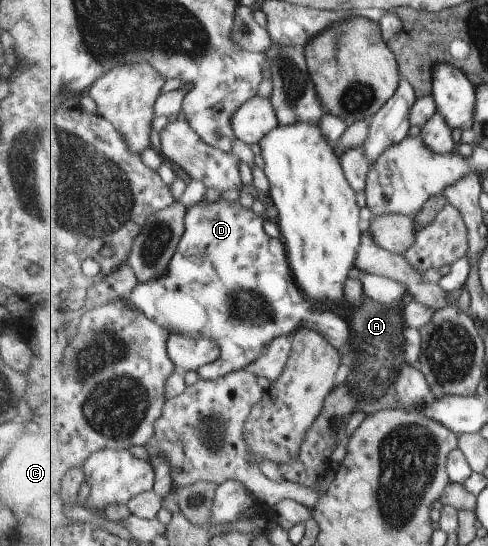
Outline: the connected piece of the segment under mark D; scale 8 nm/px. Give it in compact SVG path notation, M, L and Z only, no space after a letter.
M224 198L216 202L206 202L202 200L192 205L187 209L187 213L185 214L185 231L168 270L161 277L152 279L147 283L140 283L129 299L122 299L130 306L135 306L141 311L144 311L148 315L148 318L155 320L161 327L167 328L171 334L188 335L190 338L207 338L217 342L221 348L220 358L217 358L213 363L207 364L203 366L202 369L196 371L202 379L216 380L227 374L246 369L267 352L276 337L291 336L297 330L303 329L304 327L319 330L328 339L328 342L331 342L342 354L344 354L344 350L346 350L353 341L353 328L350 323L344 320L344 318L340 318L338 314L335 314L334 310L326 310L326 308L322 310L322 308L320 308L320 310L316 312L316 310L312 308L312 304L308 302L308 298L306 298L306 296L300 292L300 288L294 284L296 280L294 280L294 274L292 274L292 270L290 270L290 266L288 266L288 250L286 250L286 246L284 246L282 240L274 240L274 238L270 238L270 236L266 234L266 230L264 230L264 220L263 215L258 216L252 208L247 207L243 202L239 202L238 200L228 201L224 200Z

